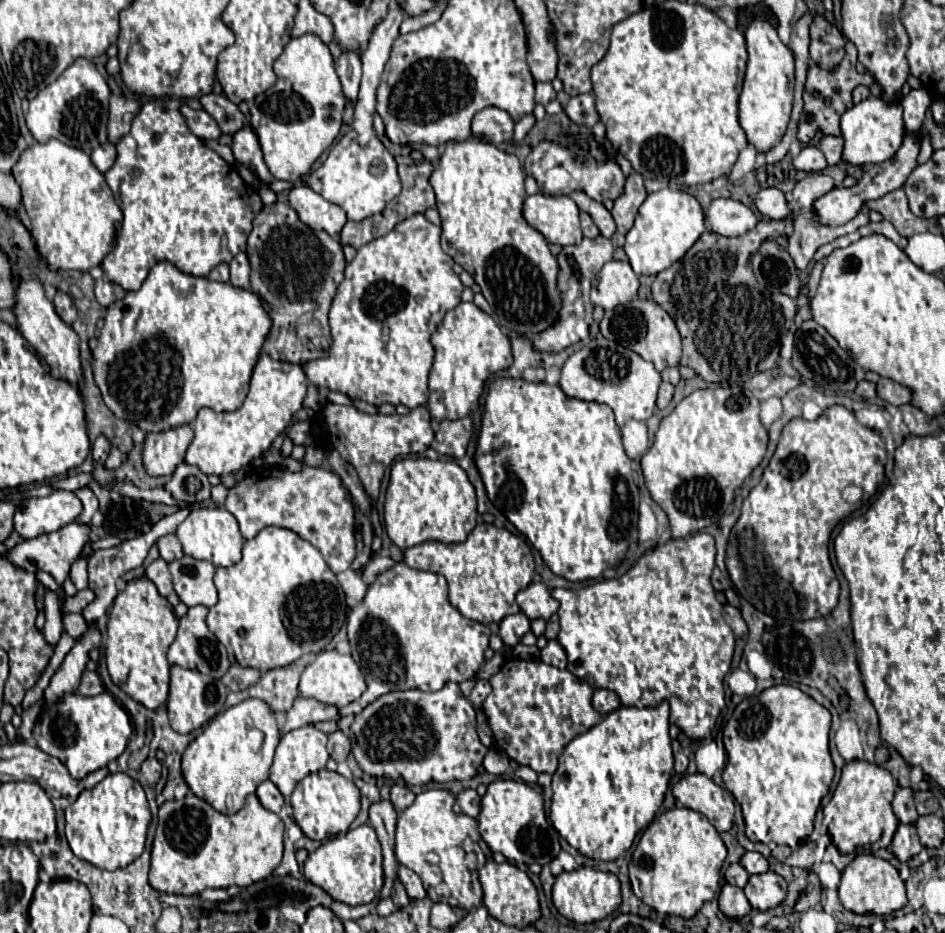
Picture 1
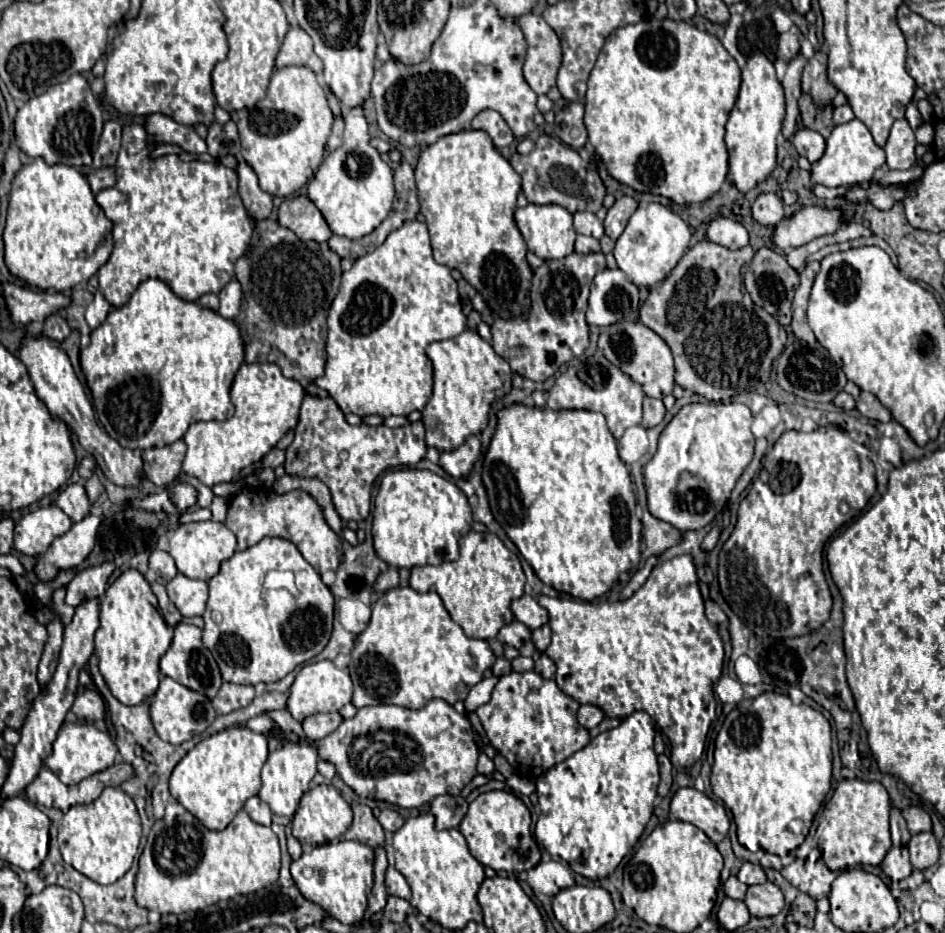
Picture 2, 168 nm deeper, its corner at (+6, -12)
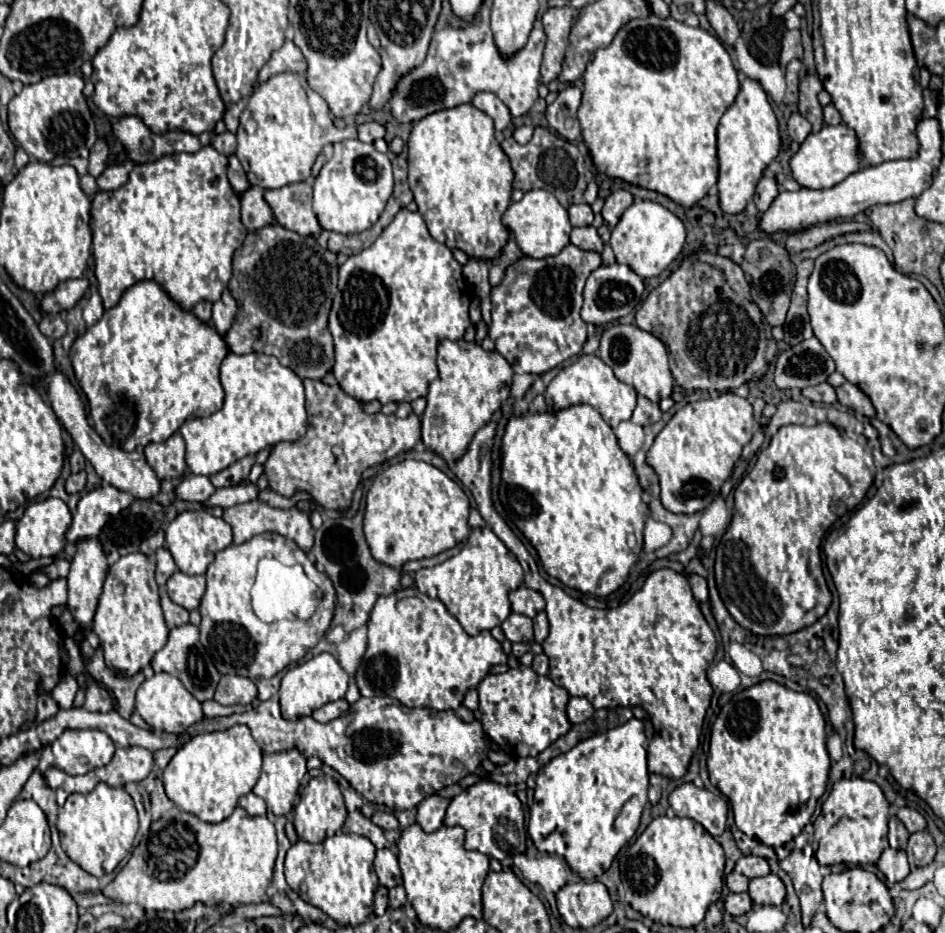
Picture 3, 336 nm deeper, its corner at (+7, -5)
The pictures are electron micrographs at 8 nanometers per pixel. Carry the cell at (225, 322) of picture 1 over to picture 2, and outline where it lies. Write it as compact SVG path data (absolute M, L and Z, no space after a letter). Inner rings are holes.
M149 278L149 280L141 282L139 288L131 294L129 302L123 304L121 308L115 308L113 312L109 312L107 320L97 330L91 332L89 346L81 350L81 370L83 370L85 378L87 378L87 386L89 386L91 396L93 396L93 406L95 406L97 418L103 424L103 428L107 430L107 434L113 436L113 440L117 440L123 448L131 448L131 450L135 450L135 448L145 450L145 448L153 448L153 446L173 444L175 440L185 436L185 432L187 432L191 422L199 422L199 420L227 420L227 418L231 418L235 414L235 406L231 402L229 392L231 392L231 384L233 384L235 374L237 374L239 366L243 364L243 360L245 360L245 340L243 340L241 328L237 326L235 320L223 318L219 312L201 306L199 302L189 302L189 300L179 298L159 278Z

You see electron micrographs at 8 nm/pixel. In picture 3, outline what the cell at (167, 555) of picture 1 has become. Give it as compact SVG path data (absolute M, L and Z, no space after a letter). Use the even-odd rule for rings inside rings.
M158 549L156 551L156 579L164 583L172 573L176 571L176 563L170 555L168 549Z

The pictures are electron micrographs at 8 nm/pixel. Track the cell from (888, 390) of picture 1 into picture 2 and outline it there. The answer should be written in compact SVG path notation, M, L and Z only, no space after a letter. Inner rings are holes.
M861 392L859 402L857 402L857 410L867 416L867 418L875 418L879 422L889 422L893 420L891 412L877 400L877 396L873 396L871 392Z

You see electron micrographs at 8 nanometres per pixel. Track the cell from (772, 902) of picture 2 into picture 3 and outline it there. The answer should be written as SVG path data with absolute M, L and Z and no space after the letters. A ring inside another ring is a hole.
M770 873L766 877L758 877L750 881L750 897L756 905L782 905L786 897L786 887L778 875Z

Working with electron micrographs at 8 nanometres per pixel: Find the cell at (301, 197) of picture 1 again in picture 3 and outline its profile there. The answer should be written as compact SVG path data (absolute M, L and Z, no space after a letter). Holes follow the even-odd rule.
M292 183L276 191L264 191L276 221L300 235L318 235L322 227L312 211L312 187L308 183Z

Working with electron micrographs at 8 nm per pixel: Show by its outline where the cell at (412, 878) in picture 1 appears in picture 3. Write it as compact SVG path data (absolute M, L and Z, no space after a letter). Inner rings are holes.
M380 849L376 851L374 859L374 871L384 887L396 887L402 883L402 873L398 867L398 859L390 849Z

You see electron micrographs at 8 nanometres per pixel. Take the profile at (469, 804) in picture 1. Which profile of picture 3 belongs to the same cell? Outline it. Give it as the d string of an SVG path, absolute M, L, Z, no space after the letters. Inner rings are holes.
M438 795L426 797L426 799L418 805L416 823L418 823L426 833L432 833L432 831L440 829L440 827L442 827L442 821L444 821L446 807L448 807L448 799L442 799L442 797L438 797Z

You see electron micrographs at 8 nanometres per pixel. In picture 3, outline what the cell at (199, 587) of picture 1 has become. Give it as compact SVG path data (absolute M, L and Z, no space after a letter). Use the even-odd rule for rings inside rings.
M176 571L166 583L166 591L176 605L192 611L200 605L200 599L206 591L206 579L204 575L184 575L182 571Z

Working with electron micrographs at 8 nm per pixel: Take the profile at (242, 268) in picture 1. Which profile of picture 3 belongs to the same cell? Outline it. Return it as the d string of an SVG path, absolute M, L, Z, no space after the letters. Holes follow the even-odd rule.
M226 289L222 293L222 297L214 303L214 309L212 309L212 327L218 331L218 335L226 335L230 325L232 325L232 319L236 315L236 301L234 297L230 295L230 291Z

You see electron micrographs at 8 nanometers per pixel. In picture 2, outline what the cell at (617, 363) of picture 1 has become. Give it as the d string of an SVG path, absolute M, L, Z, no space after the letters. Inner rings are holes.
M595 352L583 364L569 366L555 380L553 388L547 392L547 408L551 408L551 410L581 408L581 410L601 412L607 418L607 426L609 426L611 434L619 440L623 436L625 428L641 424L643 398L645 398L645 392L643 392L641 384L637 384L633 378L629 378L617 366L613 366L601 352Z

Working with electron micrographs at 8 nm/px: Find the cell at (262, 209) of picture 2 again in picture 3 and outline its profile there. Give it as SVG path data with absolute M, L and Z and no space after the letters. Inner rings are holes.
M250 187L240 199L242 199L242 223L248 229L248 233L254 233L266 225L270 225L272 209L264 201L264 191L258 187Z

